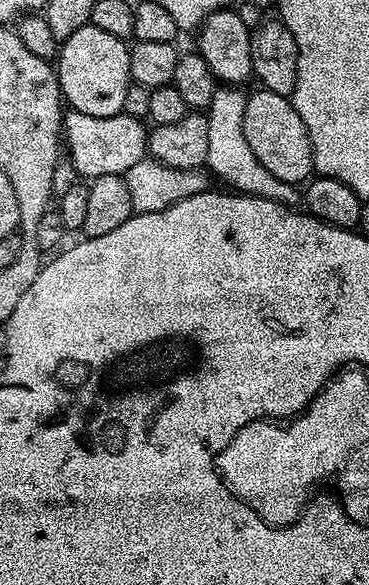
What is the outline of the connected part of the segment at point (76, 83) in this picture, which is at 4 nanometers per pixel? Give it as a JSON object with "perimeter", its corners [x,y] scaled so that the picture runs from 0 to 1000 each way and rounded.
{"perimeter":[[[247,39],[217,44],[206,58],[165,70],[152,97],[152,121],[171,173],[198,190],[249,202],[293,202],[331,191],[336,166],[347,162],[347,147],[358,140],[352,135],[352,84],[344,70],[314,65],[314,58],[290,58],[285,51],[271,51],[271,44]]]}

